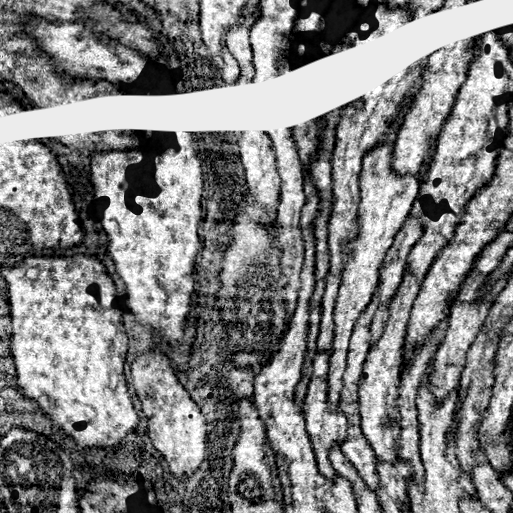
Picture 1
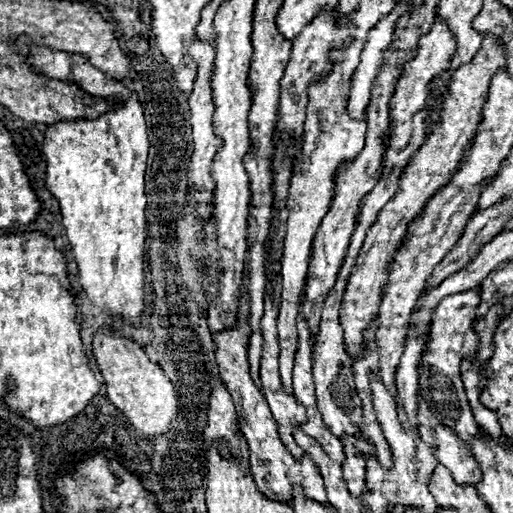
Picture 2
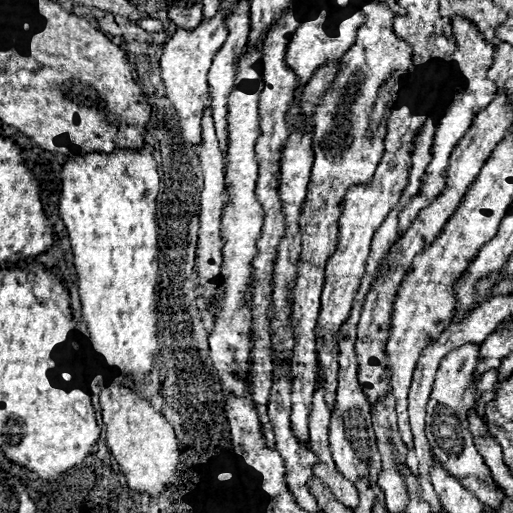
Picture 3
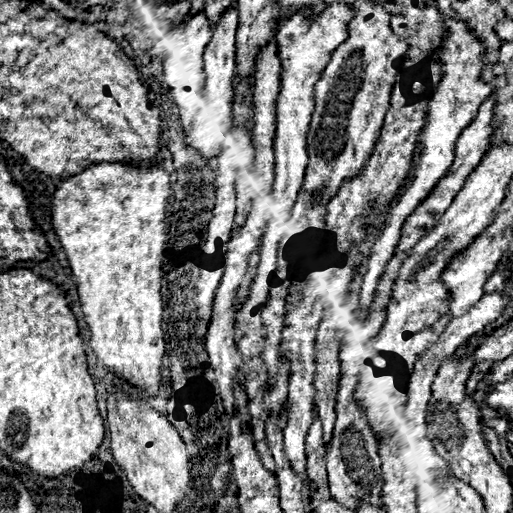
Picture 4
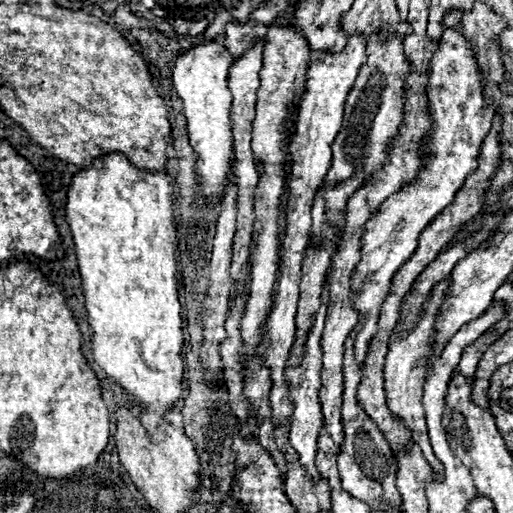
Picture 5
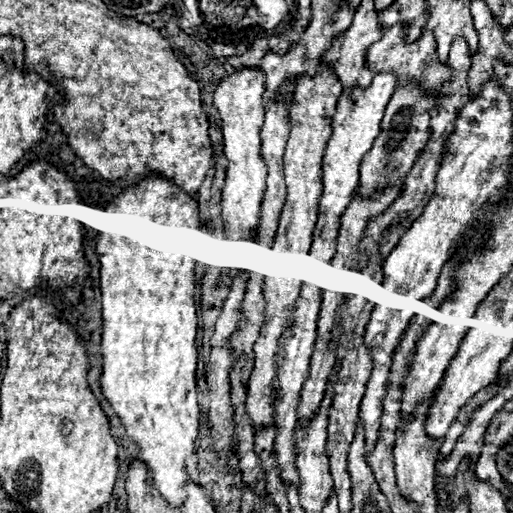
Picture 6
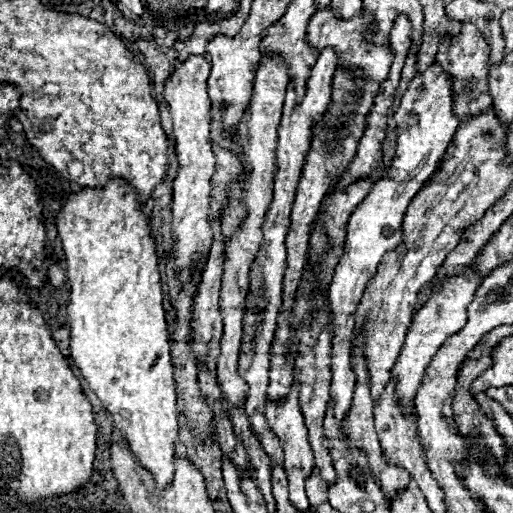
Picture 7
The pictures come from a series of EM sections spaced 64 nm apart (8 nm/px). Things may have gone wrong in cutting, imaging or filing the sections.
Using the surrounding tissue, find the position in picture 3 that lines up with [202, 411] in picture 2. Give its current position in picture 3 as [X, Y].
[198, 453]

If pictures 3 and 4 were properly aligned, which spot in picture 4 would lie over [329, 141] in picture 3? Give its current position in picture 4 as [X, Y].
[322, 139]

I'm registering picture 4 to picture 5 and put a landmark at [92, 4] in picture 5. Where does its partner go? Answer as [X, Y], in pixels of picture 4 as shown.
[88, 11]

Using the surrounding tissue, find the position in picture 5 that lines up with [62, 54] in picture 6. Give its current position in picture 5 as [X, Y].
[15, 53]

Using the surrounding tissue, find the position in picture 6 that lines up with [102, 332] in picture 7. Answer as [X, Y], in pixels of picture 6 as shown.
[131, 364]

